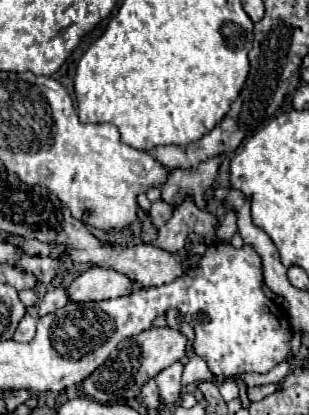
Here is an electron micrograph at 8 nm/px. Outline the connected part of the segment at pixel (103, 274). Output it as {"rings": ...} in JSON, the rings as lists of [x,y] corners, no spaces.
{"rings":[[[90,267],[68,285],[70,301],[102,301],[130,293],[130,279],[114,269]]]}

